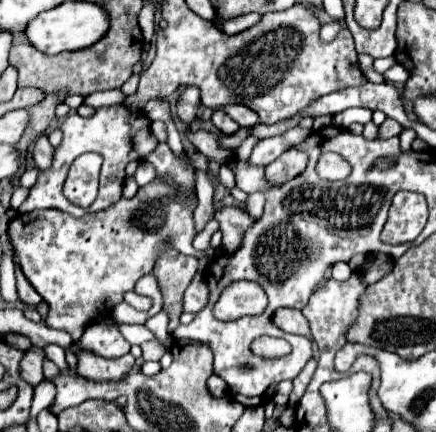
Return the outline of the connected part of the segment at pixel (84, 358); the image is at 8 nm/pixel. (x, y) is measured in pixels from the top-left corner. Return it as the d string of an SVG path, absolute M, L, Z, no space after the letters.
M79 352L79 376L89 378L91 382L117 382L129 374L129 370L135 364L135 358L131 354L109 360L95 356L91 352Z

